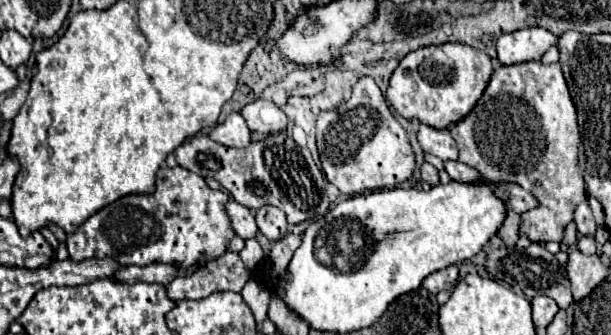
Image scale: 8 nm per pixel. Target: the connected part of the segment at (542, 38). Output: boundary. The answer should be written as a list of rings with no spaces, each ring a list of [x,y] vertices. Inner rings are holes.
[[[524,28],[510,34],[502,34],[496,42],[500,64],[520,64],[540,60],[542,54],[556,44],[556,36],[544,28]]]

